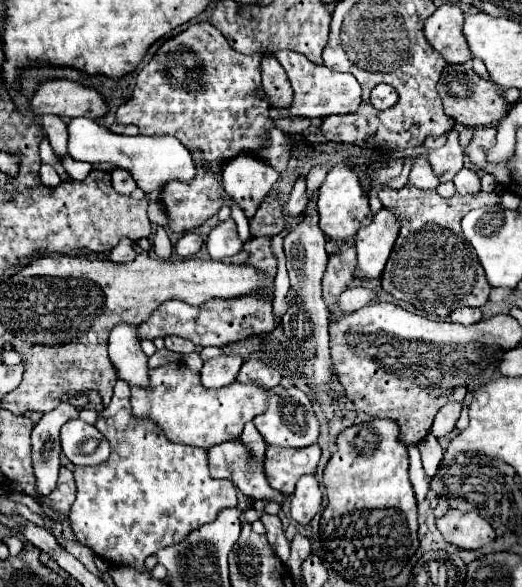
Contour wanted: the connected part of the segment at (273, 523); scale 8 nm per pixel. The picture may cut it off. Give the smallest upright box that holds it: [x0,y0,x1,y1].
[253,500,289,563]

